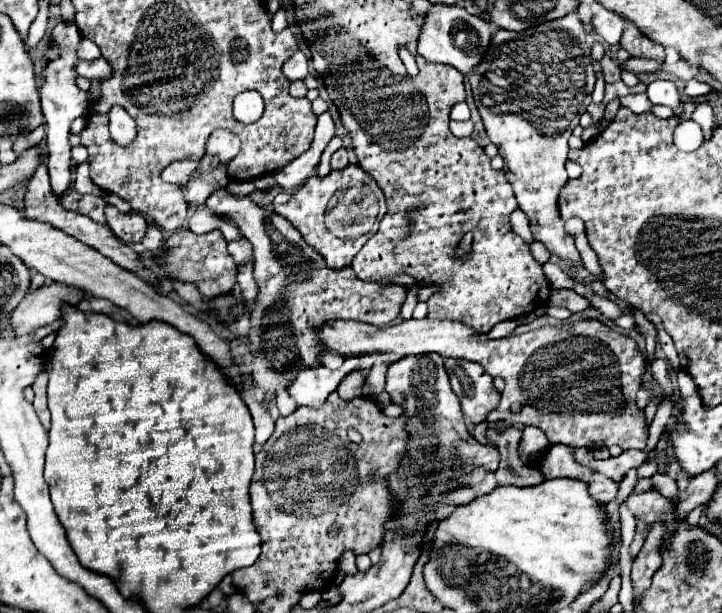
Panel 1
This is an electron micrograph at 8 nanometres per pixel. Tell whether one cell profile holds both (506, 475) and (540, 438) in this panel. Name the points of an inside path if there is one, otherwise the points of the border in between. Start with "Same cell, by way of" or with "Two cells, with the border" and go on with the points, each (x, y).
Two cells, with the border (522, 429), (521, 439), (519, 441), (519, 445), (517, 446), (518, 453), (523, 463), (526, 463), (527, 465), (532, 464)

